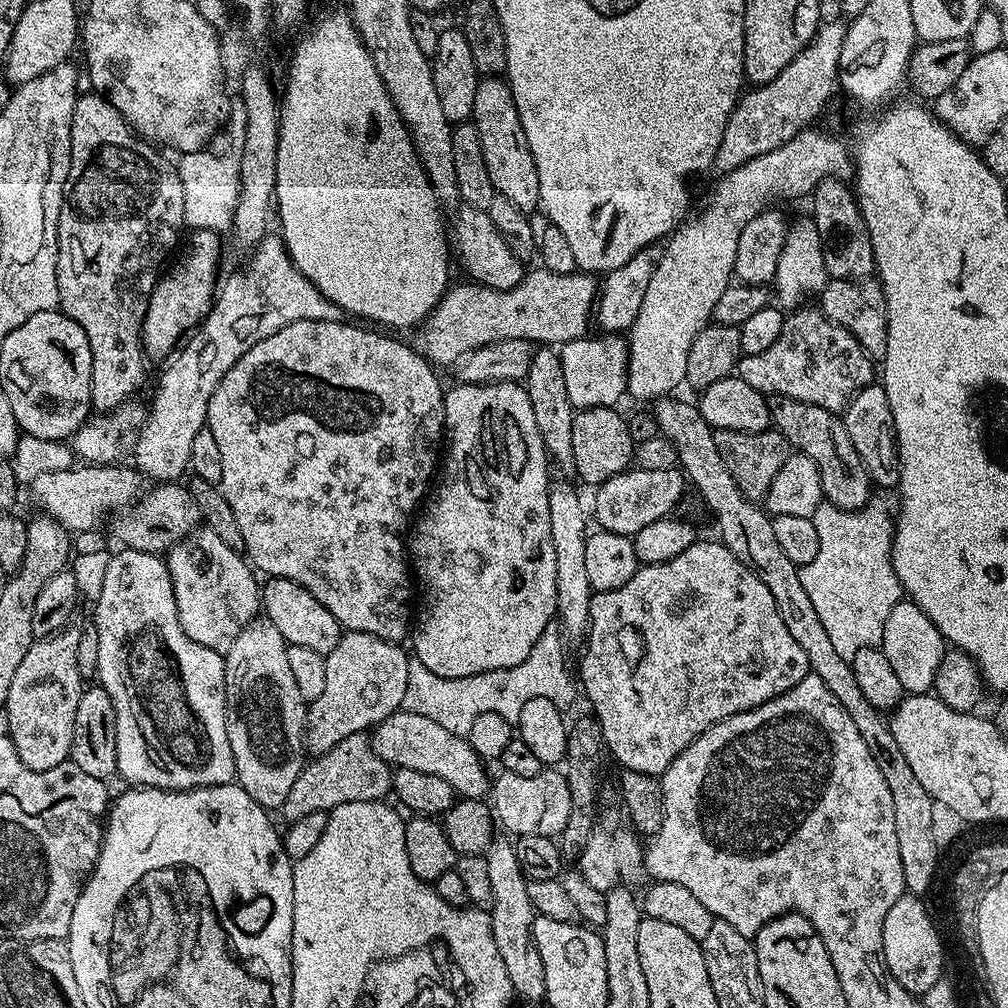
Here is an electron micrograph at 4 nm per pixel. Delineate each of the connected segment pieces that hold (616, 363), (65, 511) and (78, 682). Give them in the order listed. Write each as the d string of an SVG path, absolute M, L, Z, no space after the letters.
M597 334L593 340L581 338L559 345L562 370L566 374L566 394L570 394L573 409L611 408L619 405L620 395L625 395L628 386L628 342L620 334Z
M119 463L114 464L89 464L87 466L74 466L70 470L57 470L54 474L42 474L34 478L30 486L32 500L37 504L43 515L57 520L69 533L85 532L91 528L100 528L101 525L113 514L125 509L130 504L136 503L141 495L140 480L142 476L135 467L120 468Z
M69 626L55 636L33 639L26 658L10 682L6 719L7 735L14 742L14 750L30 770L54 770L72 754L74 713L78 698L84 693L86 682L78 674L78 638L80 628Z

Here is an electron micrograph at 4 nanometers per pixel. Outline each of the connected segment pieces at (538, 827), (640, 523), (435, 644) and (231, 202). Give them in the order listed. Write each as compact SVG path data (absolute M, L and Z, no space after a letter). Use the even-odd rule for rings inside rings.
M545 770L534 774L534 778L521 778L518 774L506 771L490 784L490 807L495 819L513 837L550 836L559 837L566 826L566 818L570 818L572 802L568 777L560 770Z
M633 467L602 482L596 492L596 520L601 529L614 534L634 537L636 532L658 519L671 517L676 503L684 496L686 476L679 467L670 470L642 470Z
M510 380L497 384L457 383L455 387L444 393L448 453L443 453L438 479L427 501L428 520L417 519L410 532L414 576L425 588L424 601L418 604L418 619L410 632L411 651L426 670L434 670L442 678L518 666L534 650L534 642L556 614L554 538L550 538L548 501L550 457L534 423L527 387Z
M201 150L185 152L175 165L182 182L182 206L184 222L192 230L210 230L227 233L232 227L234 210L240 197L240 162L235 155L219 156L216 152Z

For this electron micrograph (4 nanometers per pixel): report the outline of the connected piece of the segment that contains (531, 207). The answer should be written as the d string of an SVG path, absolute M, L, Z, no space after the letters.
M490 76L477 83L471 123L478 130L478 138L482 138L482 158L486 158L486 171L496 194L510 198L524 212L535 213L540 208L538 166L534 166L534 154L530 154L530 142L526 142L526 130L522 130L522 118L518 118L507 79Z

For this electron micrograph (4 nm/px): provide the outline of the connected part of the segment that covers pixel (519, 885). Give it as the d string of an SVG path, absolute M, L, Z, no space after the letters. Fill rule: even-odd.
M496 838L486 853L490 870L490 886L494 889L494 906L490 910L494 942L498 945L498 954L506 966L506 974L510 974L512 991L528 1004L541 1003L546 994L546 970L542 970L542 954L538 954L538 946L534 946L532 923L537 918L537 910L530 902L528 880L522 866L518 862L513 841Z

